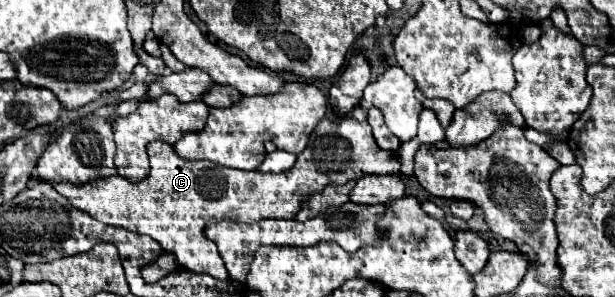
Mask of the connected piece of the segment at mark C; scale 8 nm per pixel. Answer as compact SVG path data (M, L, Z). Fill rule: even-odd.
M350 116L340 120L322 118L314 128L314 134L310 134L306 148L298 154L296 164L278 174L234 170L206 160L186 162L166 142L150 142L148 156L150 174L142 182L110 176L82 186L68 182L52 186L66 196L74 208L88 212L98 222L148 234L160 242L166 252L174 254L180 266L198 274L210 274L218 280L228 274L218 254L218 246L204 234L206 224L220 220L258 222L262 218L294 218L302 208L302 202L328 184L346 184L348 180L358 180L366 174L400 174L398 158L392 152L378 148L370 134L370 124Z

